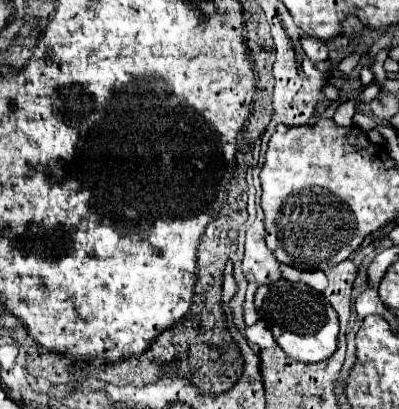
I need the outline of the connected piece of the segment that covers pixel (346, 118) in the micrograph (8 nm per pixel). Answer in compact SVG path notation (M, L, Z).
M347 101L341 103L334 116L333 120L338 126L341 127L350 127L352 125L352 118L356 113L356 105L354 101Z

